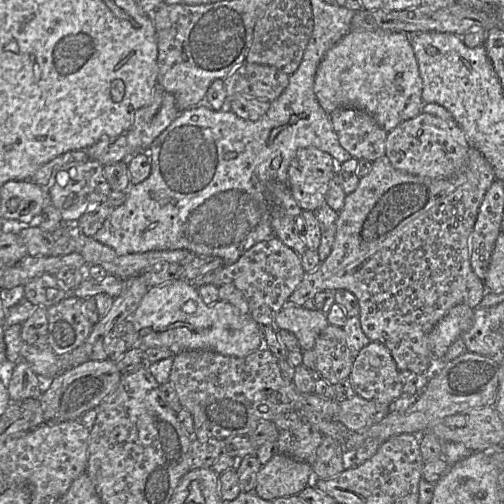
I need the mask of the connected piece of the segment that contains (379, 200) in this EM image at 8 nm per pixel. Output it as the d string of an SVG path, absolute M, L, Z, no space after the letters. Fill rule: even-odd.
M473 146L468 151L465 165L454 177L448 179L431 179L409 174L394 168L386 155L378 158L372 162L370 172L360 178L357 188L352 193L346 195L344 206L338 212L337 229L329 256L314 271L305 272L302 281L290 295L287 303L303 306L307 300L313 299L316 294L322 291L346 289L352 292L358 300L360 307L359 318L364 334L371 341L382 343L390 351L399 371L409 370L415 374L433 373L438 366L438 362L431 352L429 336L436 324L456 305L463 304L476 309L484 295L488 292L483 279L479 278L471 267L470 238L476 223L479 207L494 180L496 180L496 177L490 163Z

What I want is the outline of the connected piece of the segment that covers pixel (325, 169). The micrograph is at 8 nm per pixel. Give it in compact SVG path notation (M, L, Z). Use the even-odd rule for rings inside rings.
M316 147L297 152L288 168L288 185L302 210L314 212L326 203L330 180L338 166L329 153Z

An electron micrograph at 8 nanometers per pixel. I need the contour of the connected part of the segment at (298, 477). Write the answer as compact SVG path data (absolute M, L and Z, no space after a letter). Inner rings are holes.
M277 453L259 470L254 492L264 500L298 495L312 484L312 465Z

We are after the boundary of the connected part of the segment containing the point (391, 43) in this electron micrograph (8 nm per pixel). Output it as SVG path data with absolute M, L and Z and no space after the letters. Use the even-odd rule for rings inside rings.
M349 31L326 52L314 80L314 93L328 114L337 108L355 108L372 116L386 132L422 112L422 91L423 80L410 36L401 31Z

